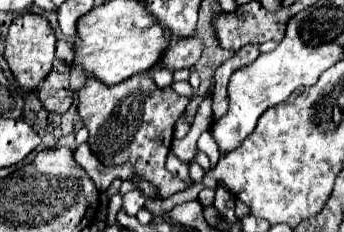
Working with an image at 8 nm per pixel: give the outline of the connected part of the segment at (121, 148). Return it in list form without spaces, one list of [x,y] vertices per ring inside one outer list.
[[[146,72],[116,86],[106,86],[94,78],[88,78],[86,86],[78,92],[78,114],[90,132],[90,150],[104,166],[128,162],[140,180],[152,182],[158,196],[168,198],[170,194],[190,186],[172,176],[164,166],[174,140],[174,124],[190,100],[192,98],[180,96],[172,88],[156,88]]]

